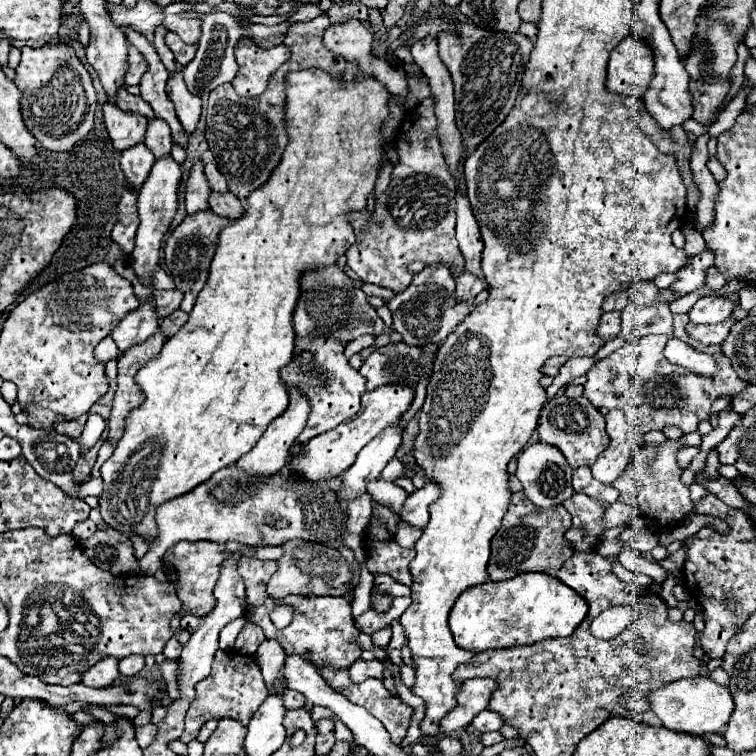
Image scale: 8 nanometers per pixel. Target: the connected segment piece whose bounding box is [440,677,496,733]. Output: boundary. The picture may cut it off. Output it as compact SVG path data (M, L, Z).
M476 677L476 679L468 679L464 681L464 687L460 689L458 693L458 705L456 709L452 709L446 719L440 721L440 727L442 731L450 733L454 729L460 729L460 727L466 727L480 711L484 711L490 703L490 695L492 691L496 691L496 681L492 679L482 679L482 677Z

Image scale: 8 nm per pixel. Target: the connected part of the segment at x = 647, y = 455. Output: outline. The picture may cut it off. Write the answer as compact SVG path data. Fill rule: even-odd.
M668 439L664 443L642 443L630 457L628 467L622 475L612 483L614 489L620 491L618 501L634 505L638 515L658 529L678 527L686 521L686 517L694 515L694 501L688 495L688 487L682 483L682 467L678 465L676 453L682 449L682 443L676 439Z

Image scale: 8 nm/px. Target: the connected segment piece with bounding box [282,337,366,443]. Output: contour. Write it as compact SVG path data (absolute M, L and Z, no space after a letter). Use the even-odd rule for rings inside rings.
M296 337L296 355L294 361L282 371L282 381L292 383L304 391L304 395L310 399L312 411L306 423L306 429L298 435L296 443L306 443L308 439L334 429L342 421L356 415L360 409L360 397L366 391L366 379L348 363L344 357L344 347L336 339L300 339ZM300 351L312 351L316 355L316 361L312 365L306 365L302 371L298 371L298 355Z

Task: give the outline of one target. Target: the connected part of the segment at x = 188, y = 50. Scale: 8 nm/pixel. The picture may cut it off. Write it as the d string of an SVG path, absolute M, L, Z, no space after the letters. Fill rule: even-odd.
M168 33L168 35L166 35L166 45L172 49L176 63L188 65L188 63L194 59L194 53L196 53L196 45L198 45L198 43L186 45L176 33Z

